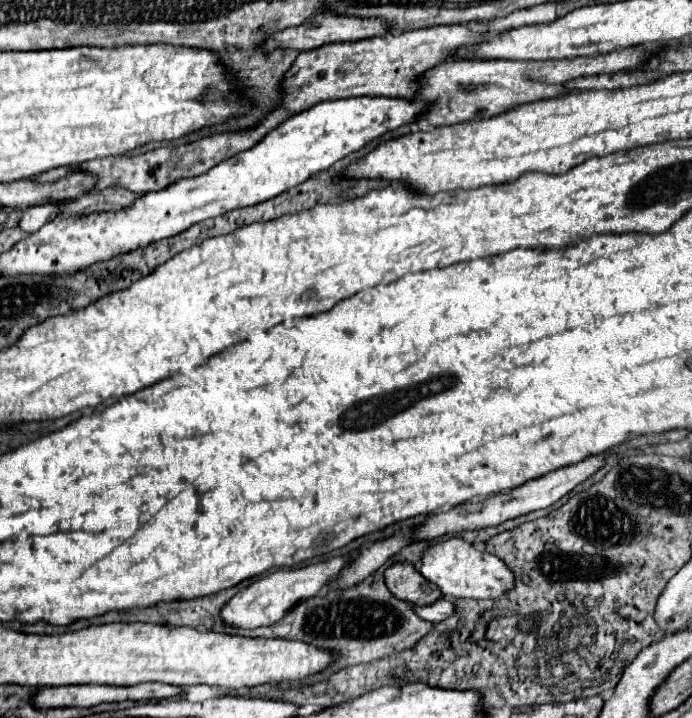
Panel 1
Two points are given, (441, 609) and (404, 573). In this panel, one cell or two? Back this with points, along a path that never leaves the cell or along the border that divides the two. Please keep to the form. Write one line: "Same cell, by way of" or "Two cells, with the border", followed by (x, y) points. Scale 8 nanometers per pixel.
Two cells, with the border (414, 605), (430, 606), (431, 604), (437, 602), (437, 600), (440, 600), (443, 596)

